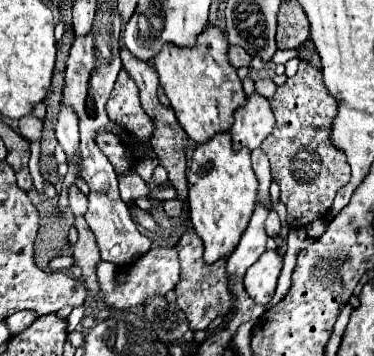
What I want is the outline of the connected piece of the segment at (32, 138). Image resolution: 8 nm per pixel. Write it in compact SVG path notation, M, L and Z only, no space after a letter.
M27 114L25 118L19 118L19 132L29 142L39 142L41 140L41 130L43 130L43 122L39 118L35 118L33 114Z

